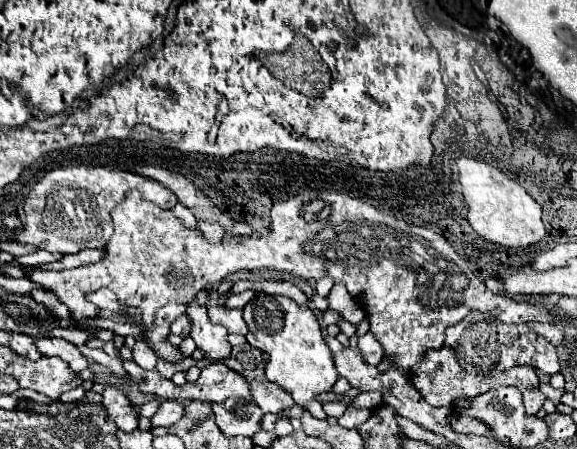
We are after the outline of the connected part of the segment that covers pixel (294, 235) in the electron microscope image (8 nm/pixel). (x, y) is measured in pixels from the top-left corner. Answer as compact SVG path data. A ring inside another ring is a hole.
M130 191L128 197L112 211L114 235L104 247L104 257L98 263L84 265L68 271L32 271L28 279L40 287L52 291L68 309L72 321L88 321L100 317L100 309L88 301L88 295L98 291L100 287L108 287L116 293L118 303L128 309L134 307L140 313L130 315L132 321L142 323L144 327L154 327L158 307L168 303L190 303L200 289L210 289L226 279L234 271L250 269L250 271L280 271L290 273L302 281L314 281L314 277L332 277L336 283L346 285L348 293L364 303L364 311L370 319L370 333L384 349L384 359L390 361L392 367L410 371L416 363L422 361L426 351L444 347L444 331L446 327L462 321L470 311L482 311L496 317L498 323L526 323L526 321L542 321L554 323L554 315L538 305L530 305L526 301L514 301L510 297L502 297L492 293L482 279L474 275L468 261L464 261L444 239L444 235L428 229L410 225L392 215L378 211L376 207L352 199L344 193L336 191L318 191L318 193L302 193L290 197L288 201L278 201L272 207L272 229L262 237L226 237L222 243L208 243L200 231L186 229L170 211L156 207L140 197L138 191ZM450 279L462 279L462 291L456 291L450 285Z

